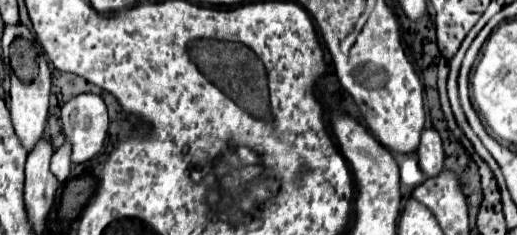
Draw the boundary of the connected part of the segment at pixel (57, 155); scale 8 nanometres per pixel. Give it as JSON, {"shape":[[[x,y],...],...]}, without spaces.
{"shape":[[[65,141],[51,157],[51,171],[59,179],[59,183],[65,183],[69,177],[69,167],[71,167],[71,143]]]}

